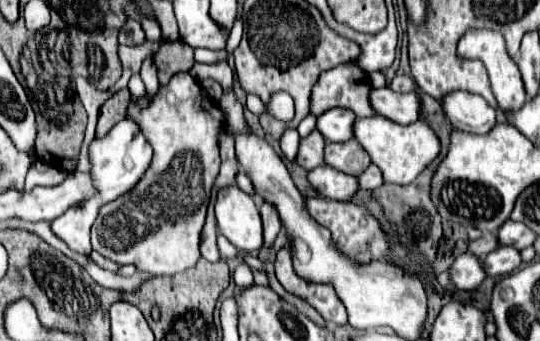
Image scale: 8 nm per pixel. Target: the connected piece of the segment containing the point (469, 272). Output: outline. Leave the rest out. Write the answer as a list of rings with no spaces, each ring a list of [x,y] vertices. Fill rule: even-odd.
[[[471,252],[459,256],[455,264],[451,266],[451,282],[459,290],[475,290],[483,284],[487,278],[487,272],[483,268],[483,260],[479,256],[473,256]]]

